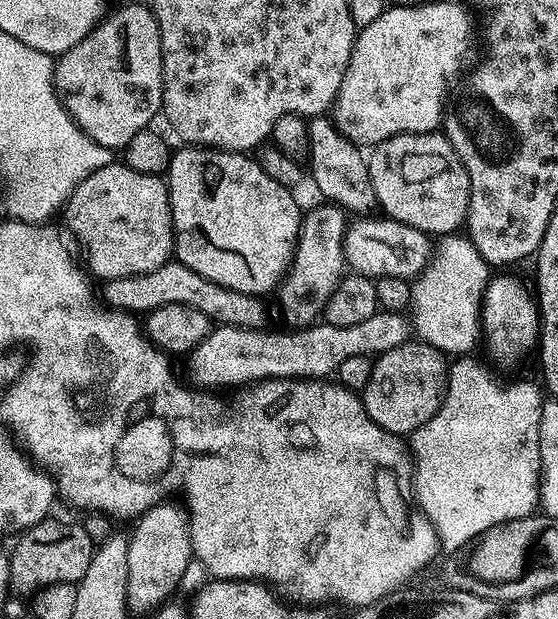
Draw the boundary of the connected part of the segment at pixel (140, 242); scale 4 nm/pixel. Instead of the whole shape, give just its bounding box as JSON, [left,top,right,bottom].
[66,162,174,282]

